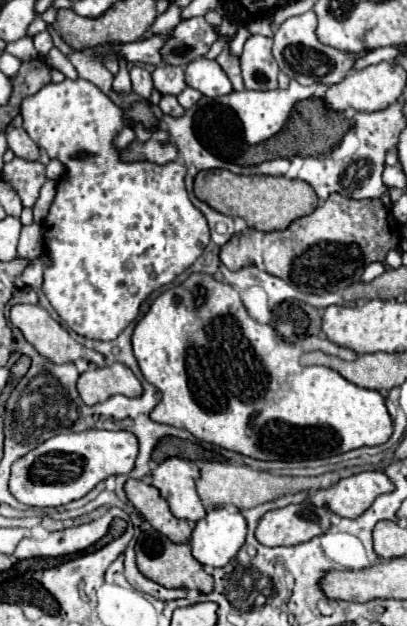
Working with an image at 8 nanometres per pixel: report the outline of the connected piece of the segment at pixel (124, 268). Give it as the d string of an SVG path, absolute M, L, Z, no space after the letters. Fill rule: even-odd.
M64 79L62 83L50 83L46 87L42 87L36 95L26 97L22 103L22 117L24 117L24 129L28 131L28 135L46 149L46 153L58 161L62 161L68 171L66 175L58 181L58 189L56 189L56 197L48 209L48 215L42 221L42 233L44 233L44 251L50 257L50 265L44 269L44 281L42 281L42 291L48 297L48 301L52 303L52 307L56 309L56 313L60 315L62 321L68 323L68 327L72 331L76 331L78 335L86 337L86 339L100 339L100 341L112 341L118 337L118 333L136 319L140 303L158 287L170 283L176 275L180 275L184 269L188 269L204 251L204 247L210 241L210 229L206 223L206 217L202 215L202 211L198 211L188 193L186 193L186 185L184 185L184 177L186 177L186 167L172 161L166 165L156 165L150 161L136 161L136 163L124 163L120 161L120 151L112 145L114 135L124 127L124 119L122 119L122 109L116 107L98 87L94 87L92 83L84 81L84 79ZM78 151L86 151L88 157L86 159L74 159L74 153Z

